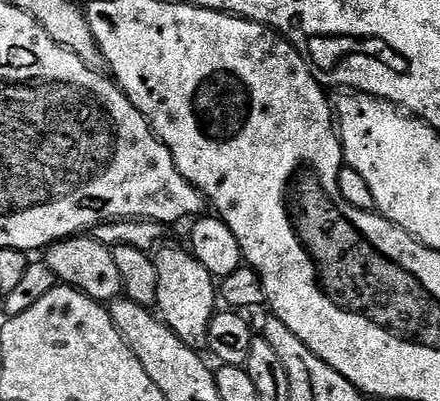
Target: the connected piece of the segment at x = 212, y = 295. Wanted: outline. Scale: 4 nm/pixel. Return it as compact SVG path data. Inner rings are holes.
M160 248L154 254L157 267L157 313L186 345L199 351L206 346L211 318L217 312L217 281L186 248L167 248Z

